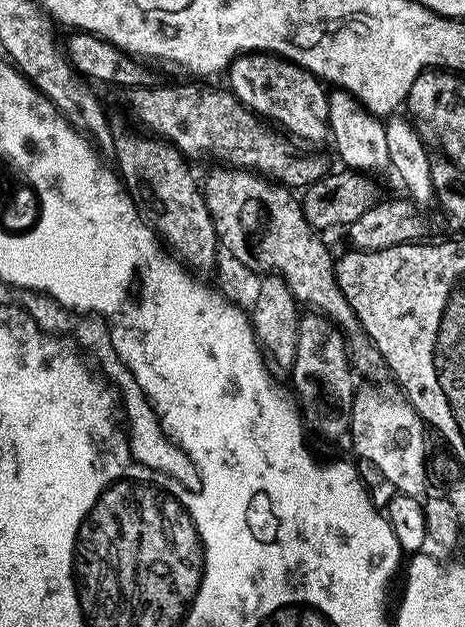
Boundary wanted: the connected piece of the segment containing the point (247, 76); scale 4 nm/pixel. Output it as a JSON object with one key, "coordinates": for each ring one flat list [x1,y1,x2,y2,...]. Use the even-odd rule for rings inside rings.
{"coordinates":[[248,52,237,56,230,63,229,76,229,91,234,93,245,108,250,108,295,141,311,140,318,144,331,135,327,89,323,81,299,64,284,60,280,56,271,56,269,52]]}

